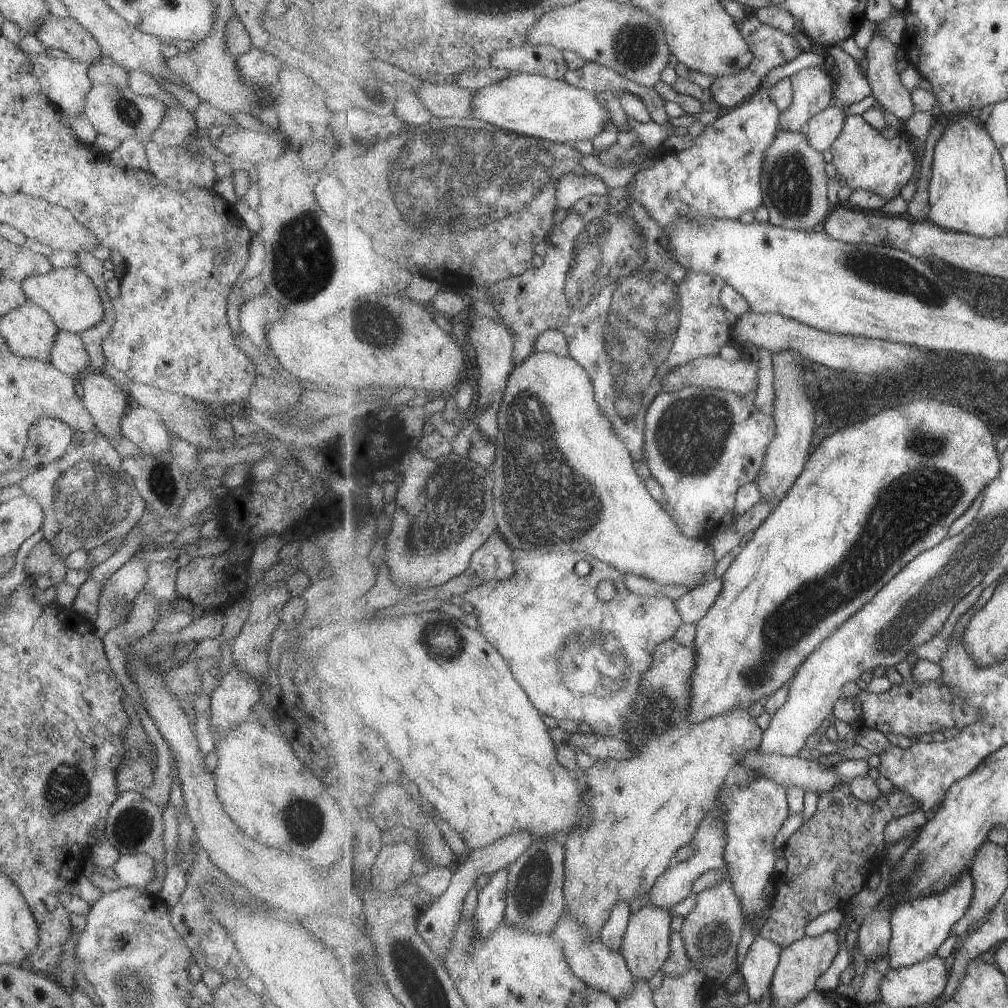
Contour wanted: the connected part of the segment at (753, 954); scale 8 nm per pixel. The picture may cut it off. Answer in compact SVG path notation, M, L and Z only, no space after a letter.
M759 933L751 944L747 958L740 966L740 972L746 982L748 993L755 1004L771 992L775 971L781 960L783 948L771 939L763 938Z

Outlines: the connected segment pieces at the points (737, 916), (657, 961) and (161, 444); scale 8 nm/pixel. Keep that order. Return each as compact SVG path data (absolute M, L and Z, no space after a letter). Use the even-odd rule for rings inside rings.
M725 865L722 872L725 872L725 878L721 882L698 894L696 905L683 919L680 930L690 962L701 968L720 988L725 985L726 978L737 970L737 944L742 941L746 924L743 902L735 892L729 866Z
M645 905L639 912L630 915L627 934L623 939L620 953L625 957L631 972L639 980L651 980L655 974L664 970L665 963L669 960L671 954L671 917L672 915L657 908L657 906Z
M131 403L120 418L120 435L148 455L158 456L171 447L170 431L158 412Z

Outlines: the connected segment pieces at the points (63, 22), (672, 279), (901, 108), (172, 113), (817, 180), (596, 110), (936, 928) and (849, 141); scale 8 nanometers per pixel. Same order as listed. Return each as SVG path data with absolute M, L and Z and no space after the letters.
M48 13L34 37L45 48L60 50L75 62L87 62L88 67L100 60L102 54L93 36L69 16L63 18Z
M592 194L578 200L569 209L569 214L560 223L554 225L545 244L547 246L546 255L540 267L527 270L525 274L515 275L515 278L507 278L505 282L496 282L496 284L491 284L491 286L487 287L487 292L493 298L492 306L498 311L500 318L506 325L514 331L515 363L520 365L529 354L533 353L535 339L538 334L545 332L548 326L561 330L567 338L569 356L580 362L581 366L587 369L587 372L593 379L599 408L603 410L603 414L607 414L607 418L611 418L619 438L627 444L627 448L634 458L634 465L638 470L638 474L644 480L653 477L645 458L645 452L643 452L643 448L646 447L645 426L647 412L651 404L653 404L655 397L662 390L663 380L665 380L669 370L673 370L679 365L687 364L687 362L703 356L720 356L723 347L727 343L732 342L731 324L729 324L729 318L727 318L727 312L725 312L726 308L720 299L726 280L723 280L723 277L713 276L712 274L699 274L698 271L689 270L683 264L679 264L675 260L673 250L669 250L669 236L667 236L665 229L654 218L651 218L650 211L641 202L637 202L629 194L621 199L611 195L599 196L598 194Z
M879 30L874 32L874 36L866 48L866 61L863 65L867 66L868 79L873 89L872 96L876 99L876 105L880 106L885 112L893 112L897 118L906 122L917 111L912 97L912 93L905 88L901 82L901 73L899 72L897 51L903 49L903 45L893 44L887 40Z
M181 104L166 106L159 126L150 134L157 146L181 145L197 128L192 113Z
M779 128L775 142L769 146L761 186L764 204L770 212L770 222L791 230L817 230L829 218L833 206L829 200L829 176L823 152L815 150L807 138L806 130L787 132Z
M514 73L501 82L477 90L471 118L529 137L572 144L592 140L605 130L613 114L596 92L571 86L565 79L553 80L538 74Z
M963 874L963 878L959 878L959 882L955 882L955 886L947 888L945 892L895 904L892 912L893 938L889 943L890 968L901 970L937 957L939 946L949 938L951 930L970 909L974 901L974 888L973 875Z
M849 115L839 138L830 148L833 153L832 164L838 176L845 179L851 190L869 190L885 201L893 200L901 194L913 178L917 166L917 153L909 148L909 142L897 135L887 138L882 131L871 126L863 115Z

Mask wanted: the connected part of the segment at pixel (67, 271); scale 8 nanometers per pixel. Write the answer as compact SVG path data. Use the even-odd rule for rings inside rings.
M52 267L45 274L23 278L21 290L26 300L45 310L59 331L79 333L93 328L103 316L101 299L93 281L78 267Z

